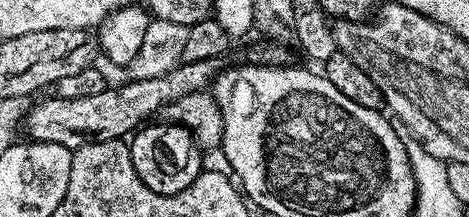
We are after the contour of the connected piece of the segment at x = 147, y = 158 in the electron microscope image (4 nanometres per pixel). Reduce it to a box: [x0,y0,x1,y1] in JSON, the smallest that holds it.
[129,123,204,196]

